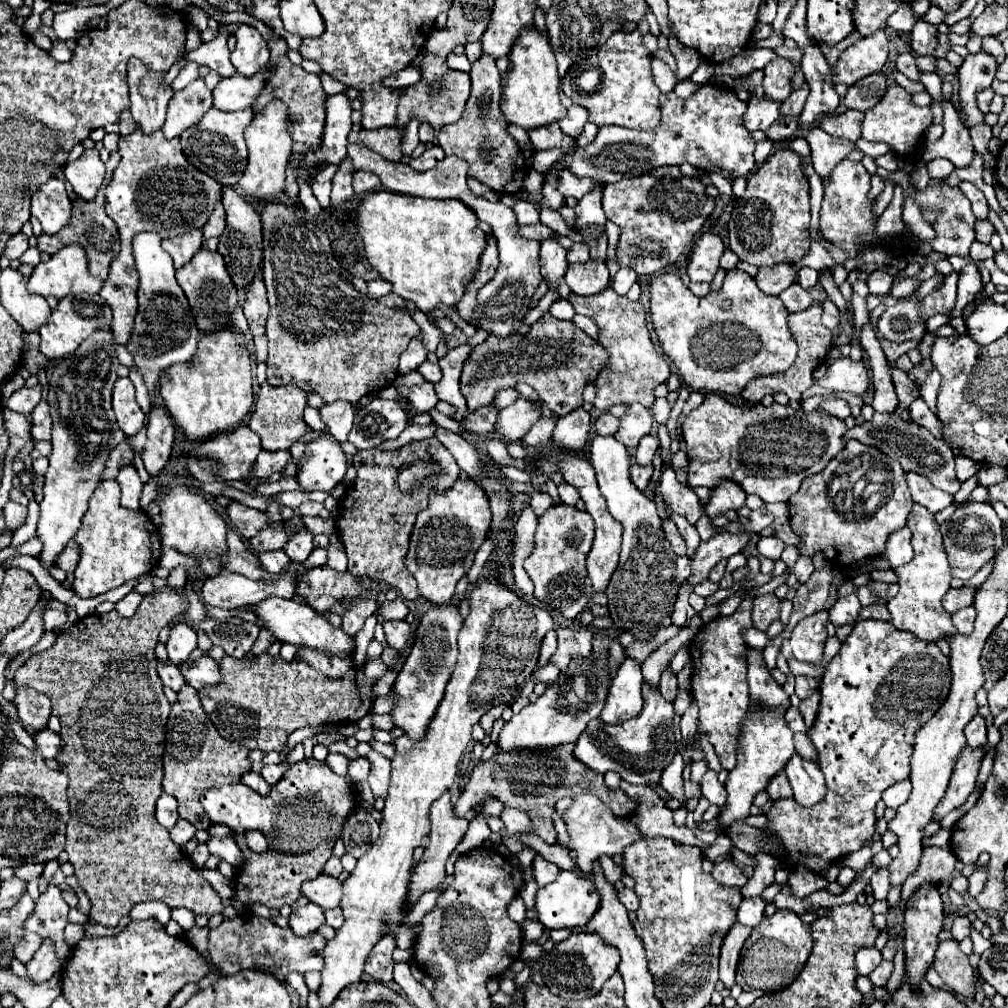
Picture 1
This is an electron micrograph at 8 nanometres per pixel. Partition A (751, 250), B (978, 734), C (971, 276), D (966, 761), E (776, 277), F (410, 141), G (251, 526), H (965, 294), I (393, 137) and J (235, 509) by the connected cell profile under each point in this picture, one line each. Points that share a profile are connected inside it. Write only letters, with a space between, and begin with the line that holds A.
A
B
C H
D
E
F
G J
I

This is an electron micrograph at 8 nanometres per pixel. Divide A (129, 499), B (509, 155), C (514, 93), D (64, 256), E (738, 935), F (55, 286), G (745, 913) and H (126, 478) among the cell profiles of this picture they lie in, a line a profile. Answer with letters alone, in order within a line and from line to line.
A H
B
C
D F
E
G

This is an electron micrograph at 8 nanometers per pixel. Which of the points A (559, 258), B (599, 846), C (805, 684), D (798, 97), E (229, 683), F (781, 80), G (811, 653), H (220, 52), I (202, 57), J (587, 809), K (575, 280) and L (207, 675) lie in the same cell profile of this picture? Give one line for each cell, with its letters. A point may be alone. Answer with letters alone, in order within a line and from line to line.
A
B J
C
D
E
F
G
H I
K
L

